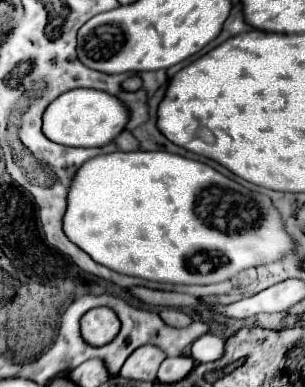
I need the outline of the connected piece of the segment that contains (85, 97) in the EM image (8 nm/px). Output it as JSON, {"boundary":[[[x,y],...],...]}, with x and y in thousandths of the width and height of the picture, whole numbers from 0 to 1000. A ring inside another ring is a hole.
{"boundary":[[[236,230],[177,256],[144,292],[144,349],[223,380],[341,380],[420,323],[426,282],[387,251],[321,230]]]}

